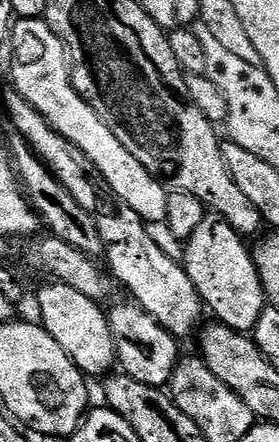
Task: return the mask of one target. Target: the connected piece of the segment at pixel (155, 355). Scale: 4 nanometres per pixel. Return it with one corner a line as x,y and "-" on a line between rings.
127,303
107,310
110,335
114,335
114,347
119,368
138,383
164,387
171,382
172,373
181,356
177,338
167,333
140,305

